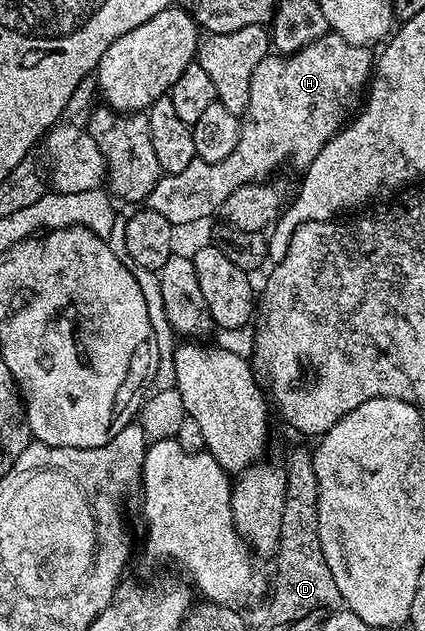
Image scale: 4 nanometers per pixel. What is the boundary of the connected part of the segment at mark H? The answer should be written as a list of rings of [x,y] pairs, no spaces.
[[[333,34],[320,37],[316,42],[304,46],[291,56],[267,54],[252,70],[252,86],[248,90],[248,106],[246,113],[242,115],[240,126],[240,138],[236,142],[236,150],[224,158],[224,162],[204,162],[195,159],[188,162],[180,174],[159,175],[156,186],[148,194],[144,201],[145,207],[156,210],[163,218],[175,226],[181,224],[194,224],[205,216],[210,216],[221,209],[222,203],[232,194],[232,190],[240,190],[240,186],[248,186],[265,181],[281,164],[291,160],[304,170],[320,154],[325,146],[336,133],[346,127],[348,121],[361,109],[364,97],[368,91],[368,85],[372,79],[372,73],[376,68],[376,60],[371,49],[361,44],[344,42],[344,38]]]

